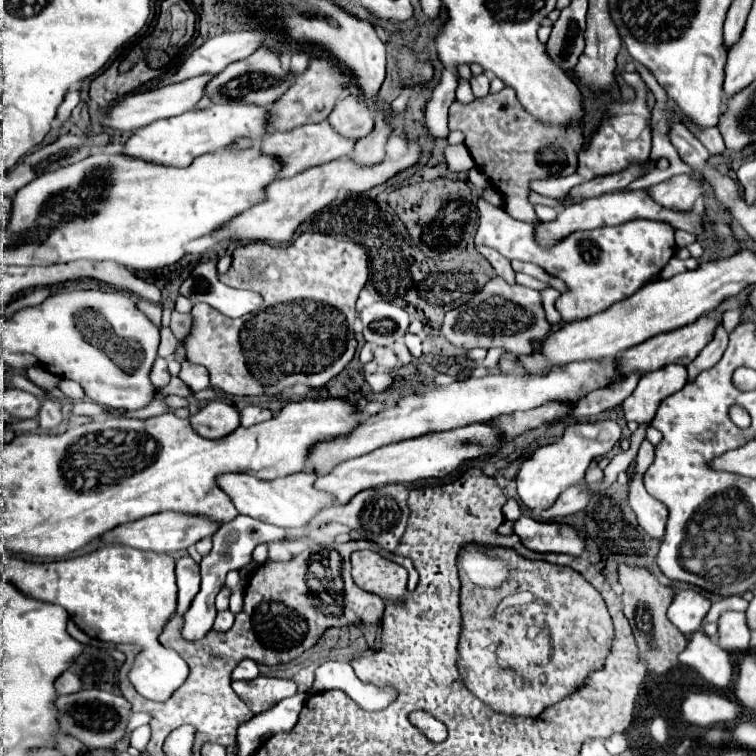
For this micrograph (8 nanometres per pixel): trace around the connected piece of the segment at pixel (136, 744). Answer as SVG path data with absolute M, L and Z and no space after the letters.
M143 725L143 727L137 727L130 735L130 746L137 749L139 752L144 751L146 743L150 739L151 729L149 725Z

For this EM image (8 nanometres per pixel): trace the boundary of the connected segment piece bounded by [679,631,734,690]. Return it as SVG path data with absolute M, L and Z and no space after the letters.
M697 631L691 643L681 651L679 665L697 671L705 681L723 690L729 688L734 675L728 653L717 645L717 641L709 639L703 631Z

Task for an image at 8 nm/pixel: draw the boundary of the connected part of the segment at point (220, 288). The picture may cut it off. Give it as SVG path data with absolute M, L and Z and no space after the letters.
M201 263L183 281L179 293L193 303L207 303L227 317L243 317L261 309L263 297L255 291L231 289L219 281L215 263Z

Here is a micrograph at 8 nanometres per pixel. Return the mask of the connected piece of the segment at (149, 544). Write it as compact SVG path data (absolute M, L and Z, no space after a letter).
M163 511L157 515L149 515L125 525L115 527L113 531L107 531L101 541L103 543L121 543L129 545L135 549L145 549L145 551L155 551L155 553L171 553L171 551L181 551L205 537L213 537L213 533L221 525L215 523L213 519L207 519L205 515L181 515L179 511Z

